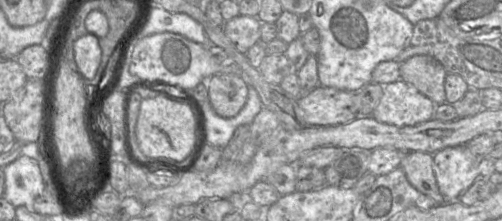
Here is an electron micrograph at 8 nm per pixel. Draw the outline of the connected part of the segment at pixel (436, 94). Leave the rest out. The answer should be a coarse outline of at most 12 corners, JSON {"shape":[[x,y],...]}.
{"shape":[[428,55],[400,64],[400,79],[446,103],[443,65]]}

